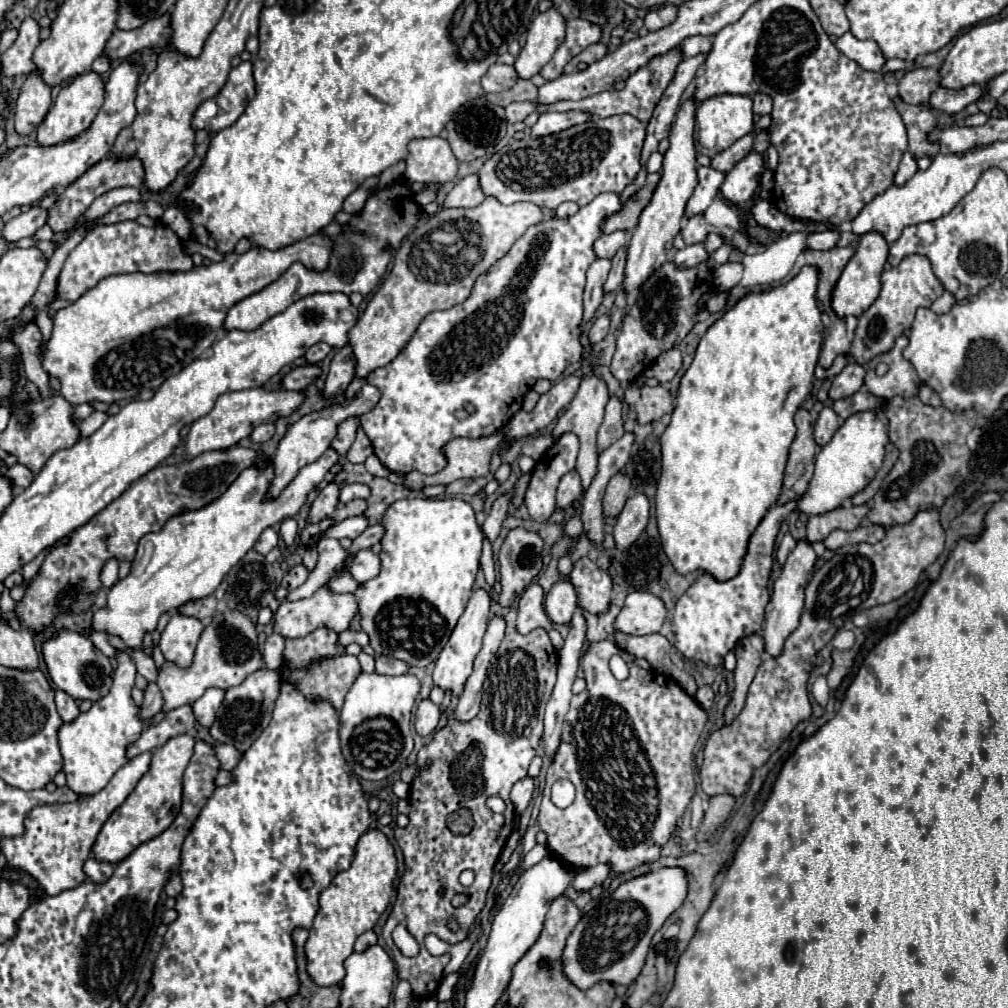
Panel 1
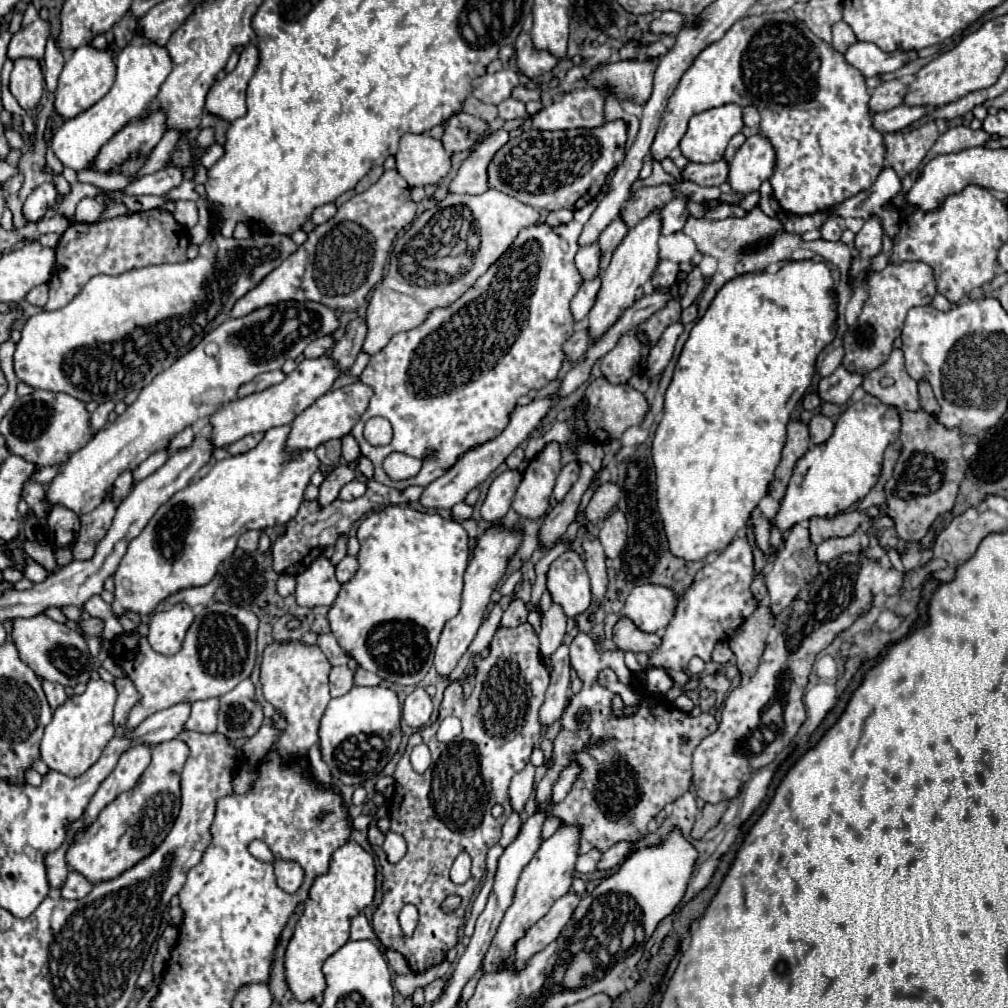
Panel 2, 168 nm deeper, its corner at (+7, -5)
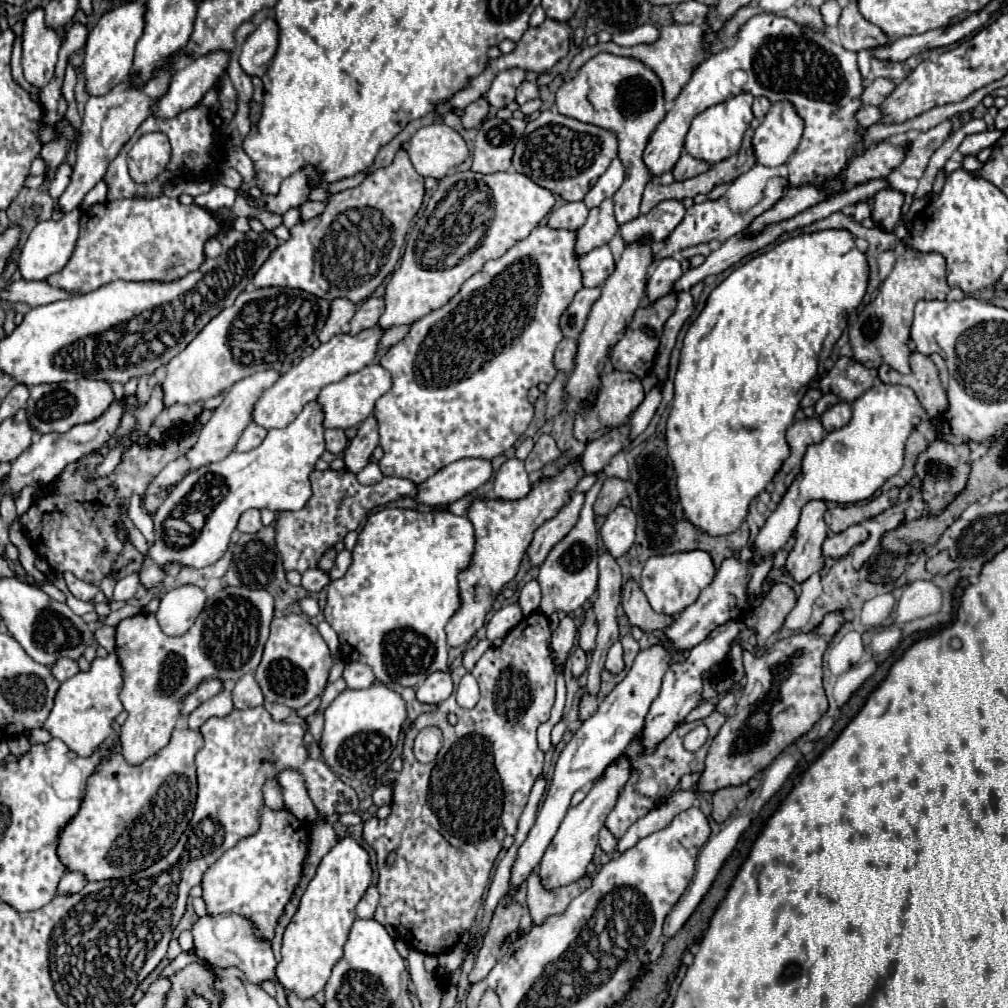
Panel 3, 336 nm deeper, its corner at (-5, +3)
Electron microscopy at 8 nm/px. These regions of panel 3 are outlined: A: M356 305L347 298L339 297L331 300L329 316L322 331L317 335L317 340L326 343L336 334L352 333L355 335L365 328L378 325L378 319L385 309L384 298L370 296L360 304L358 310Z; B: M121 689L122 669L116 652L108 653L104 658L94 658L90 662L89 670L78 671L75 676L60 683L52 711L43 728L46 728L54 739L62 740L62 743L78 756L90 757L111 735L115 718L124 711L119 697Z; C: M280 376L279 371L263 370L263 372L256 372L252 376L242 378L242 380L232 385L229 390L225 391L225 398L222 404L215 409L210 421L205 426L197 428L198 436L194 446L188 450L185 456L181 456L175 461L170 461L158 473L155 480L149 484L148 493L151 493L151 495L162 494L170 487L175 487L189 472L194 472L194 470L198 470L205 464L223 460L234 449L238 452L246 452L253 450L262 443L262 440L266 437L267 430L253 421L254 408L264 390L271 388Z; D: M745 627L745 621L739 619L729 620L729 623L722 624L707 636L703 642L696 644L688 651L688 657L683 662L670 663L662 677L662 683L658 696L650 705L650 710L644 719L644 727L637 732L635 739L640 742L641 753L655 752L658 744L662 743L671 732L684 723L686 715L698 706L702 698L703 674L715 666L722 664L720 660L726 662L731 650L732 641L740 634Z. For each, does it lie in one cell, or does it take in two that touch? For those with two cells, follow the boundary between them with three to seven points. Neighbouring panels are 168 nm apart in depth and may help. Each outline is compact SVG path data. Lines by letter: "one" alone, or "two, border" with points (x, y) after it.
A: two, border (356, 308), (349, 322), (349, 332)
B: one
C: two, border (253, 421), (238, 437), (234, 445), (235, 448)
D: one

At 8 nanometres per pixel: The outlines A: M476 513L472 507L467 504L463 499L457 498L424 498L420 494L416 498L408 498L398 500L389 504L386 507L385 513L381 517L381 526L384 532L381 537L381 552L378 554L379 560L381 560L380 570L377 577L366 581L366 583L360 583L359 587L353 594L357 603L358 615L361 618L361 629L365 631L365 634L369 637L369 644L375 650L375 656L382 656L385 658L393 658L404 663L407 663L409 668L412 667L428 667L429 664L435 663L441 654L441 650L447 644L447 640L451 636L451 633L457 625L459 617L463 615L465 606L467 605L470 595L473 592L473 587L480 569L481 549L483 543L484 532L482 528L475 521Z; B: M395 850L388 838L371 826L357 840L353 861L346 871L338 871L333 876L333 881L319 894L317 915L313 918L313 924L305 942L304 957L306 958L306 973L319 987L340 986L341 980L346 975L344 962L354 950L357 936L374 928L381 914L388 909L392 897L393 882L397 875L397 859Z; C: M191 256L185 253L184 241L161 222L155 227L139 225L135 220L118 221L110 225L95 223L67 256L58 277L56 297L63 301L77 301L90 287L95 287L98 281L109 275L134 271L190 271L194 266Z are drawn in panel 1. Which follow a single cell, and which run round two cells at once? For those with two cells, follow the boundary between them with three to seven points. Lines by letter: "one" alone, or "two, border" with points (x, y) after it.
A: one
B: one
C: one

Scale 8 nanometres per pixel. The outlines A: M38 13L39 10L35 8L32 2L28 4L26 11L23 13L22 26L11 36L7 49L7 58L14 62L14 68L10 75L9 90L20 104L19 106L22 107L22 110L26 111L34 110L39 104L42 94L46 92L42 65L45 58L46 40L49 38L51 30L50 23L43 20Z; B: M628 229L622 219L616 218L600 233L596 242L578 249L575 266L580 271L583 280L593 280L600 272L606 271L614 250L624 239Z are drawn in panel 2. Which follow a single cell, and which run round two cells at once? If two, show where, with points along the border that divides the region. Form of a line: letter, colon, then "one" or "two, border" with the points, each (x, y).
A: two, border (13, 61), (20, 57), (29, 57), (35, 59), (41, 66)
B: two, border (597, 240), (600, 248), (598, 265), (600, 271)

